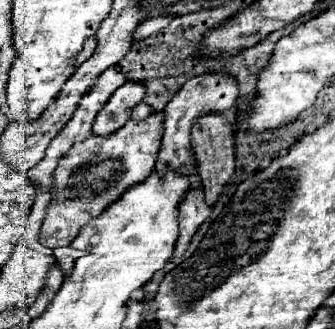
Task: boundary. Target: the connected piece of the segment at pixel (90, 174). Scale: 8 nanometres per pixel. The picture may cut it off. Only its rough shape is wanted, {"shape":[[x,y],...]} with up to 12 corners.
{"shape":[[163,112],[59,158],[39,244],[69,246],[157,160]]}

